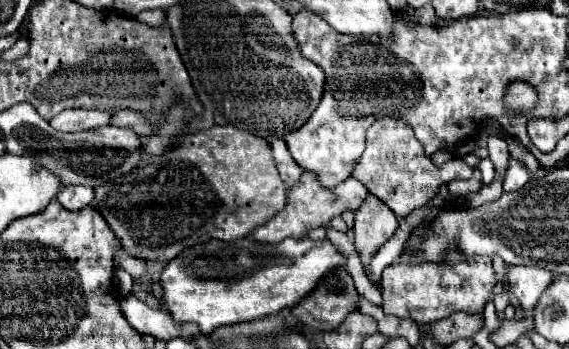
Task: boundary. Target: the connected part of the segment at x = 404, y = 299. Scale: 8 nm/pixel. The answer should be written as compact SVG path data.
M405 251L397 265L389 265L383 271L381 295L383 295L383 313L395 317L409 317L423 323L435 323L451 313L463 311L471 315L481 315L487 301L491 299L493 287L497 283L495 271L489 257L461 259L459 251L447 253L447 263L419 263L413 251Z

